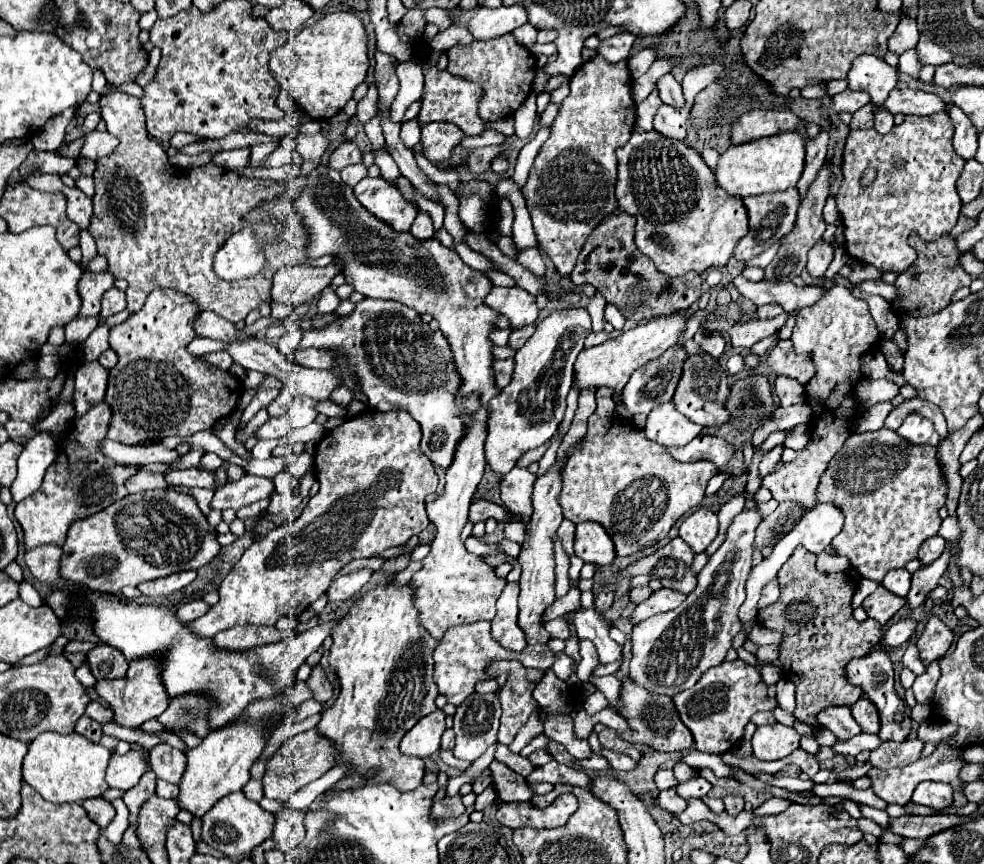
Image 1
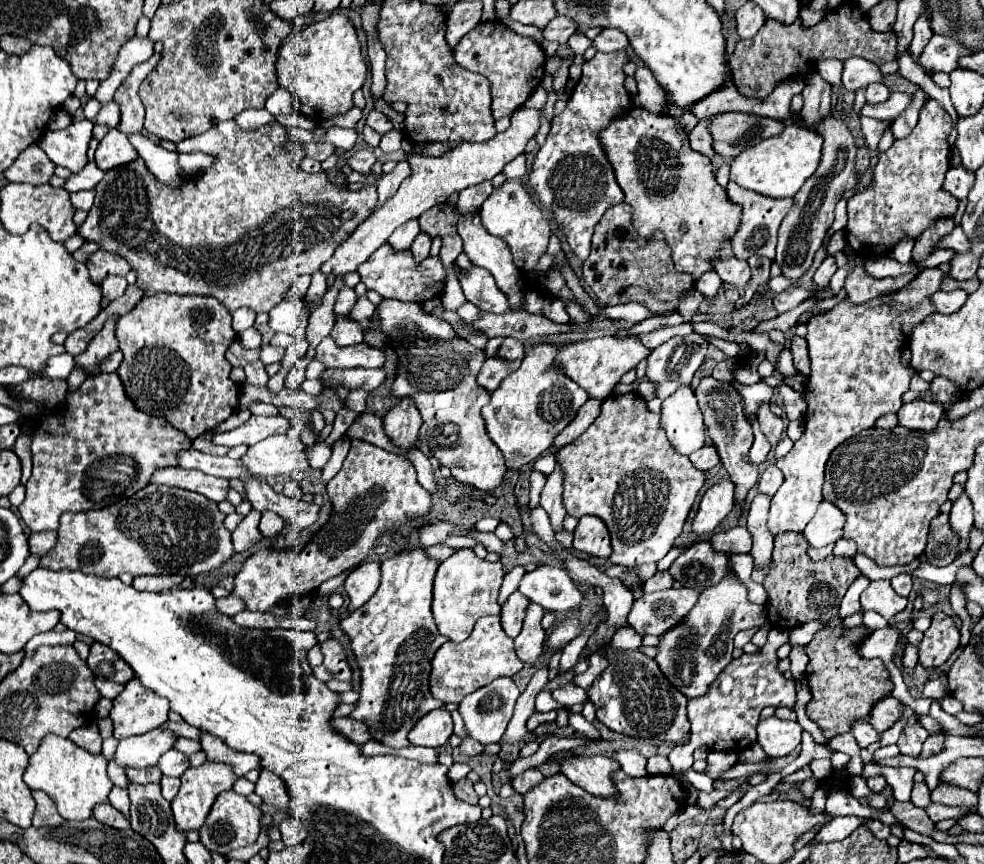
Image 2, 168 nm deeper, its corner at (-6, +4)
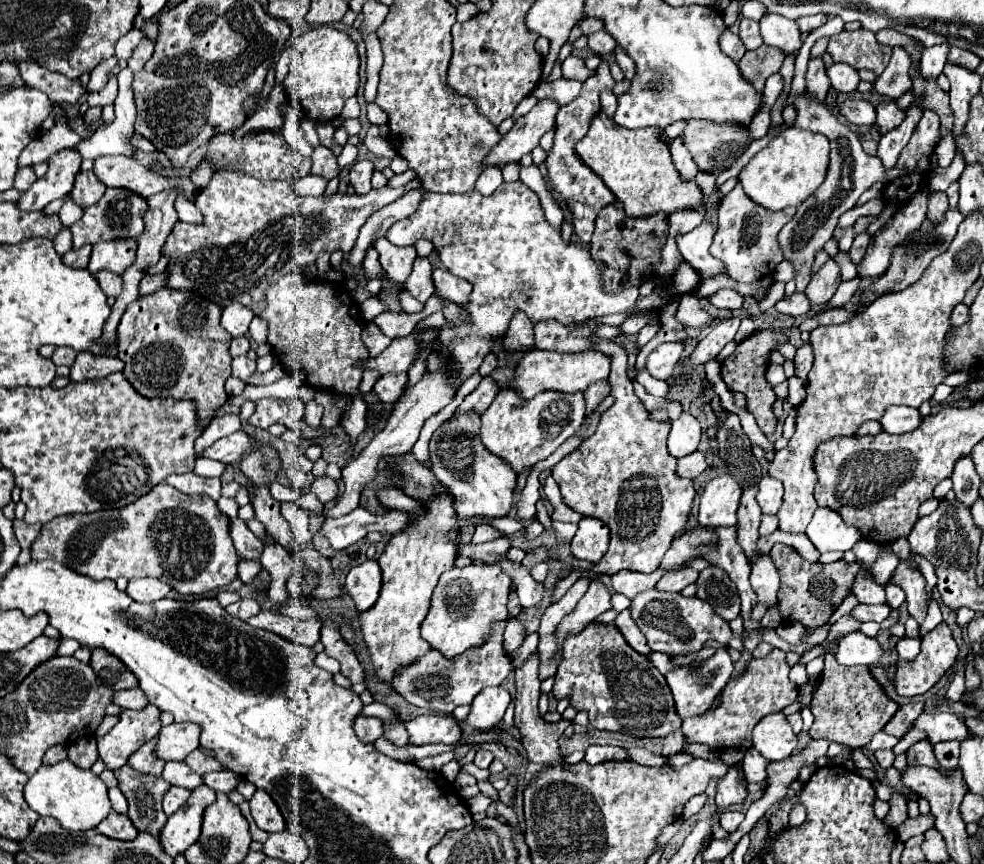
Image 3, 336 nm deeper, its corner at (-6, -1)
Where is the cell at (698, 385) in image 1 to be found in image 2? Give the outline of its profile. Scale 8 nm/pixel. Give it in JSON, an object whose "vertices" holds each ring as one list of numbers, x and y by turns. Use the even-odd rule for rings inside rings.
{"vertices":[[708,375,708,377,700,379,698,387,694,389,694,395,698,399,700,411,704,413,704,425,708,429,708,435,720,453,720,461,726,467,726,471,730,473,732,483,736,485,736,501,744,501,746,493,754,487,754,483,758,479,758,467,748,461,748,451,752,447,754,435,752,435,750,423,744,419,740,393,732,391,732,387,728,383,720,383,712,375]]}

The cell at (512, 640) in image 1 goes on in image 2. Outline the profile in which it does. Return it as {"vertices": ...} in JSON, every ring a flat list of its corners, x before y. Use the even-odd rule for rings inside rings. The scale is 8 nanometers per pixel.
{"vertices":[[514,591,508,601,502,605,502,629,506,631,508,637,516,639,520,629,522,629,522,621,524,621,524,611,526,611,526,605,530,601,520,593,520,591]]}

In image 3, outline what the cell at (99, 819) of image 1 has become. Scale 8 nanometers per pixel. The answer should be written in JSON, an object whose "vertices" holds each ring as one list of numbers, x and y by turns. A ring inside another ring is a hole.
{"vertices":[[112,812,106,820,102,820,96,830,114,840,134,840,138,834,130,818,124,814,116,814,116,812]]}

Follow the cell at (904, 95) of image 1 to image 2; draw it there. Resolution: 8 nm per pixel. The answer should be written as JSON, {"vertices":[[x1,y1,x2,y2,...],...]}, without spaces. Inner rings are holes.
{"vertices":[[894,91,884,103,876,103,876,105,864,105,862,115,866,117,874,117,874,119,882,119,882,121,892,121,896,119,904,109,908,109,912,105,912,95,910,93,900,93]]}

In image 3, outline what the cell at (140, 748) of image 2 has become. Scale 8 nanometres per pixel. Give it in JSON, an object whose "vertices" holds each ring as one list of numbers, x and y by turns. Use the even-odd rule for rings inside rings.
{"vertices":[[172,722,160,730,156,756,164,762,168,760,184,760,192,750,196,750,200,738,200,726,194,722]]}

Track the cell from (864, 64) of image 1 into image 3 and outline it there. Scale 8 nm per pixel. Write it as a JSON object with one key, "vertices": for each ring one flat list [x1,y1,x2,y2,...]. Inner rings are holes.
{"vertices":[[834,62,832,66,826,68,826,74,832,82,832,86,838,90,838,92,854,92,858,82,860,82,860,76,858,72,852,68,852,66,846,66,846,64,838,64]]}

